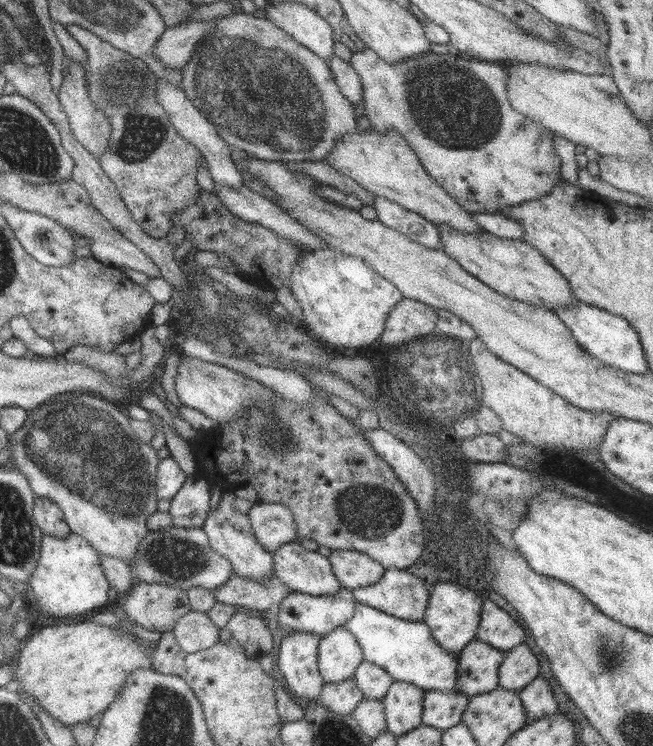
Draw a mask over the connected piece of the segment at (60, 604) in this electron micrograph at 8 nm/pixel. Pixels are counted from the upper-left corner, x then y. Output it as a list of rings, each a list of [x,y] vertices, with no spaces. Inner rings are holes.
[[[70,532],[66,538],[56,538],[50,534],[43,535],[41,555],[38,557],[35,570],[30,575],[32,590],[29,592],[29,594],[34,594],[34,600],[36,600],[36,606],[38,606],[40,613],[49,617],[78,620],[91,616],[98,608],[102,608],[104,604],[110,602],[112,598],[108,594],[109,582],[104,575],[101,561],[97,550],[79,534]]]

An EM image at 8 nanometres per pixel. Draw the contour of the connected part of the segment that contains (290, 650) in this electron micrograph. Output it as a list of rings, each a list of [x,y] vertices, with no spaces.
[[[287,631],[280,643],[278,654],[278,672],[286,678],[286,686],[298,697],[304,696],[314,703],[319,703],[325,680],[320,674],[318,666],[318,647],[322,635],[310,634],[310,632]]]

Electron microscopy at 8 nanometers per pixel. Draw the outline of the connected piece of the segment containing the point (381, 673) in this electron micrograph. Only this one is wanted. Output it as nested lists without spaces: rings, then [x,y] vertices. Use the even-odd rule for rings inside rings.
[[[366,660],[358,665],[353,678],[365,698],[380,701],[383,700],[390,685],[395,681],[382,666],[376,666]]]

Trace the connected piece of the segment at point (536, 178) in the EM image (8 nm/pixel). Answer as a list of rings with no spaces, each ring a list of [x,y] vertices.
[[[368,47],[364,50],[354,52],[349,60],[350,65],[360,75],[362,80],[363,92],[362,101],[364,105],[364,113],[369,118],[371,124],[378,132],[386,132],[390,128],[398,130],[398,132],[407,140],[410,148],[416,152],[420,163],[424,165],[424,169],[428,171],[428,175],[444,188],[448,195],[456,199],[459,205],[462,205],[467,211],[482,212],[482,213],[498,213],[498,210],[504,210],[508,206],[518,206],[522,202],[540,199],[552,192],[552,188],[556,186],[556,182],[560,180],[560,166],[562,162],[560,156],[554,149],[554,132],[546,128],[542,123],[534,121],[526,115],[516,111],[510,102],[508,102],[507,81],[508,71],[506,71],[506,64],[481,61],[474,58],[467,58],[465,56],[454,56],[450,54],[439,55],[432,51],[420,56],[412,56],[404,62],[396,62],[396,64],[388,64],[386,60],[381,59],[372,49]]]

